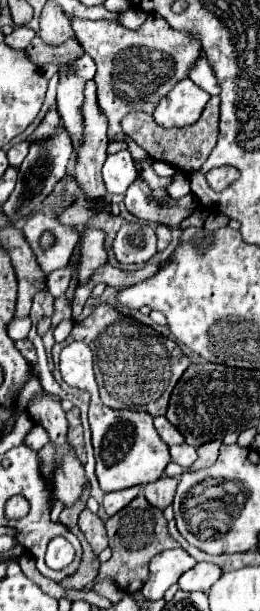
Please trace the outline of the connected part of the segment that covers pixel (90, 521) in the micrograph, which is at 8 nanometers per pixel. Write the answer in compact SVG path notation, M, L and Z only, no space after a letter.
M84 510L80 514L80 520L78 520L78 526L80 530L84 532L88 544L92 546L92 552L98 556L104 548L108 548L108 536L106 536L106 528L104 528L104 522L100 520L100 516L92 514L90 510Z

